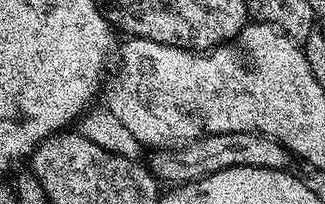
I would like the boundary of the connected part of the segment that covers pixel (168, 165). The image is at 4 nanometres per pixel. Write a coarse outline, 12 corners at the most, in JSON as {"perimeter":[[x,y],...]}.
{"perimeter":[[206,133],[158,149],[147,168],[174,186],[227,167],[288,170],[295,157],[261,133]]}

